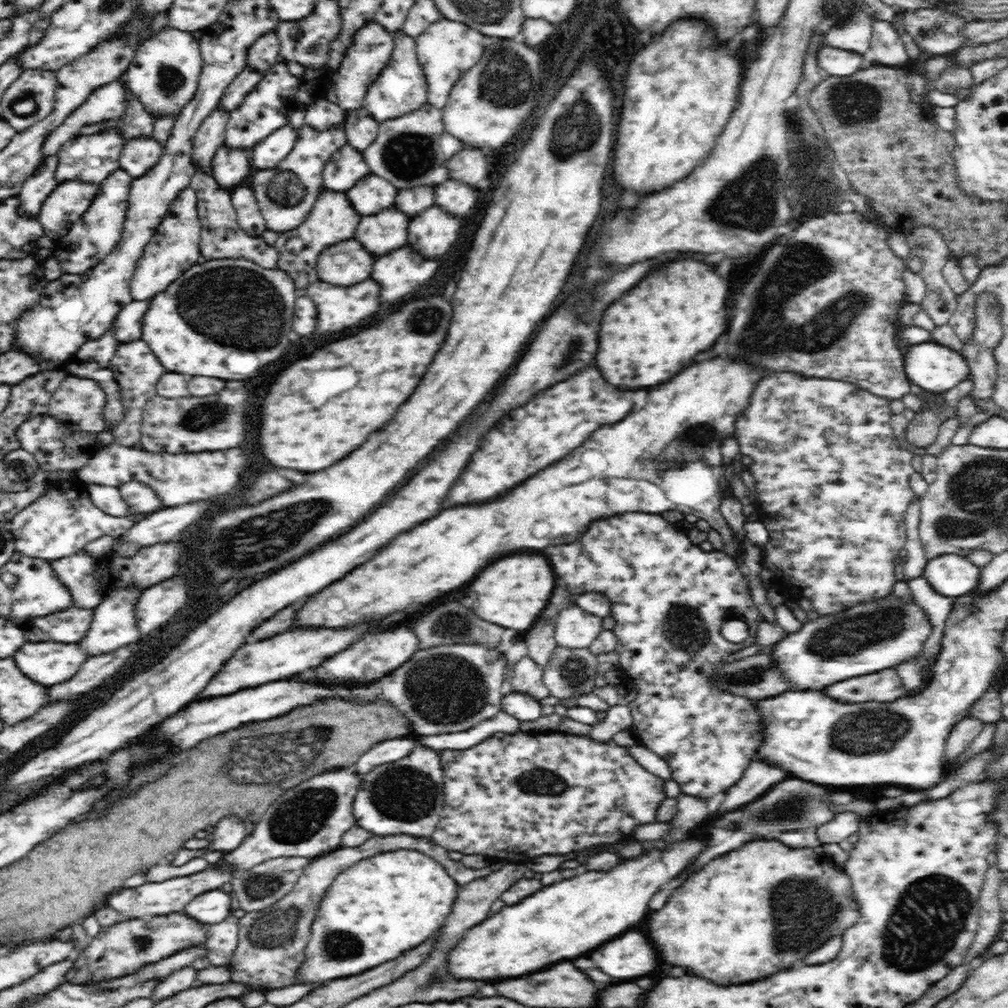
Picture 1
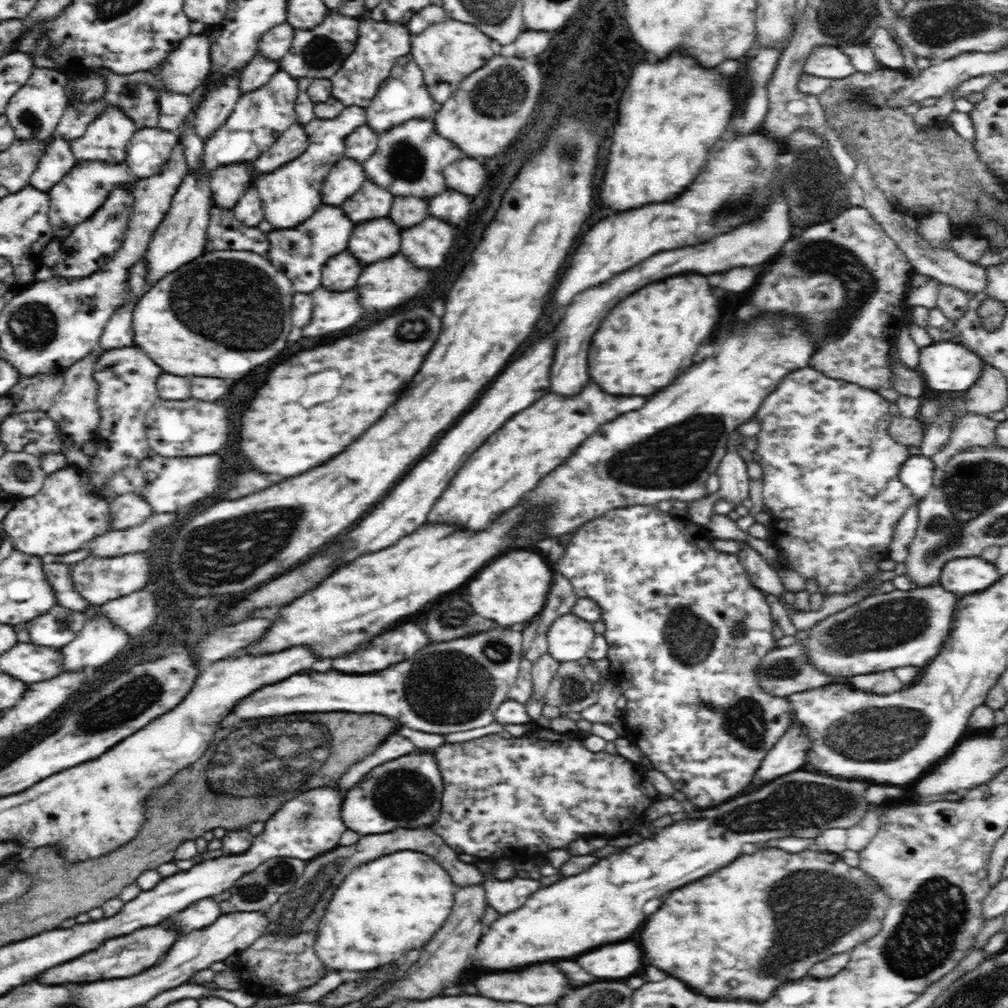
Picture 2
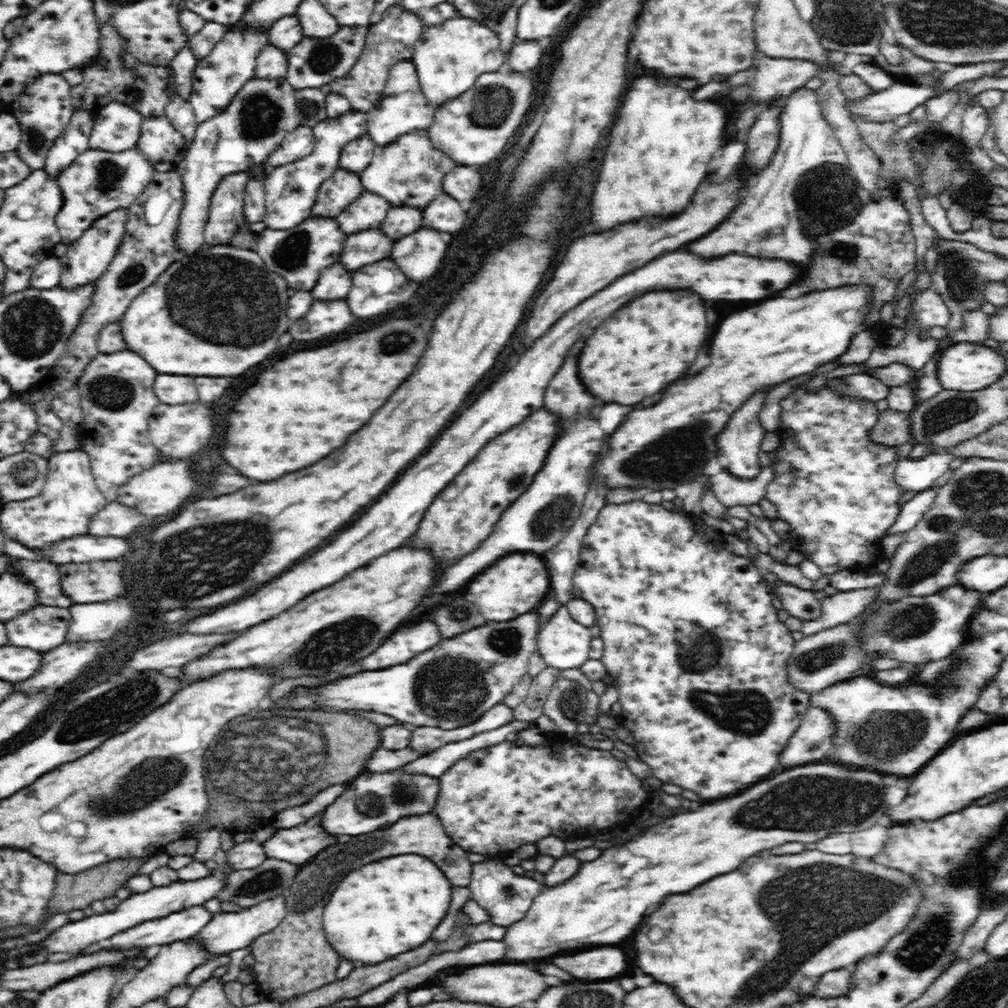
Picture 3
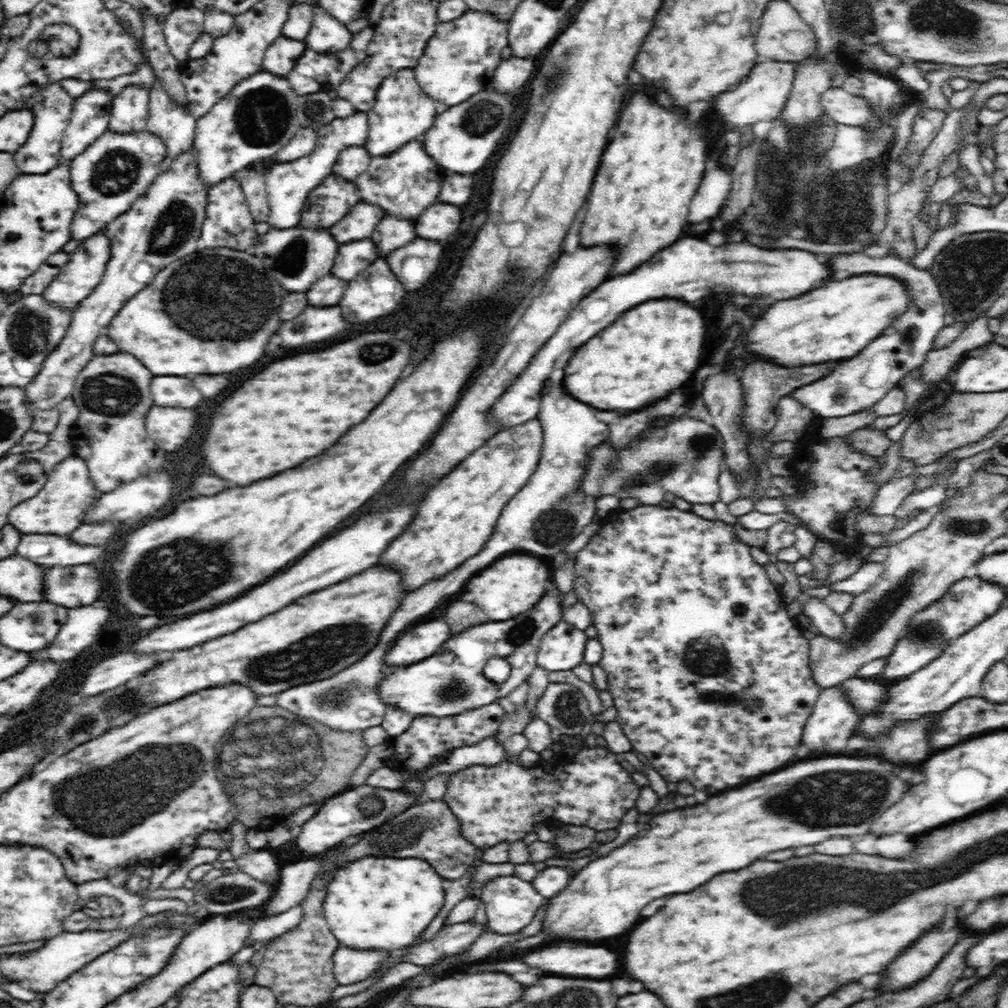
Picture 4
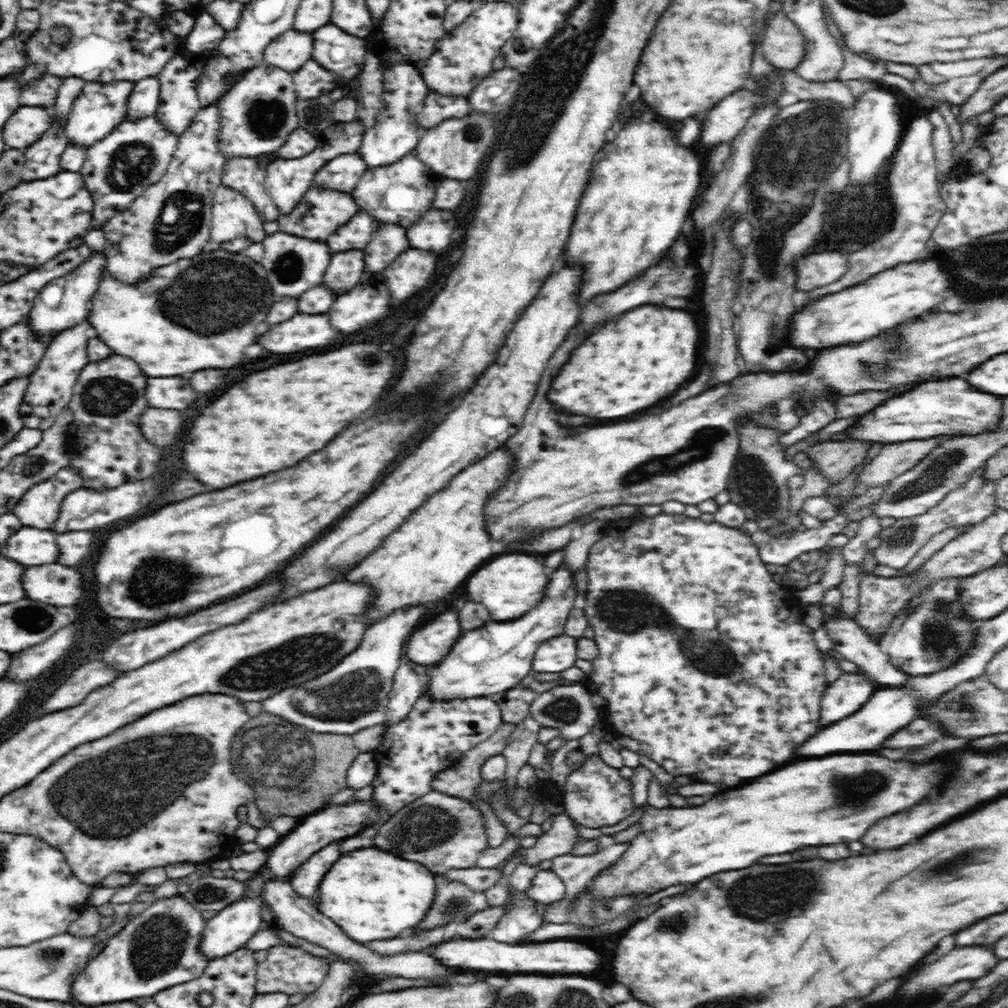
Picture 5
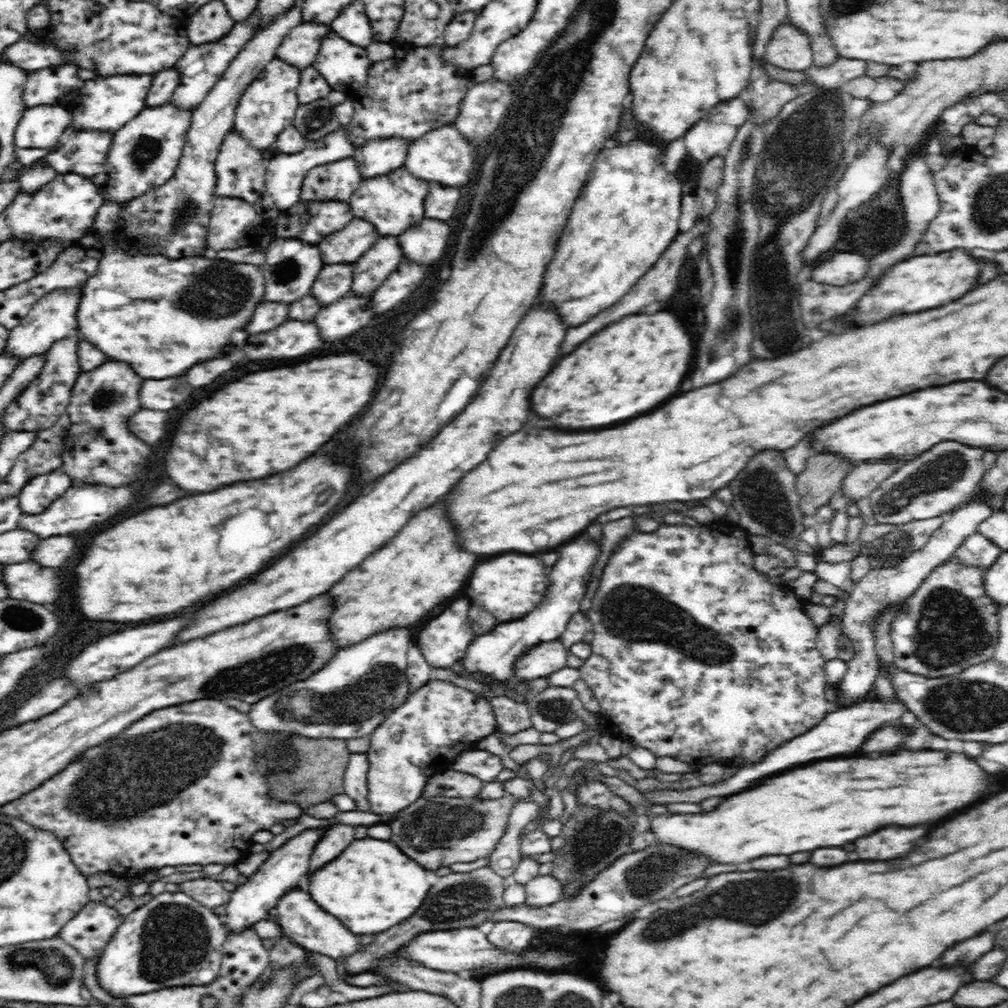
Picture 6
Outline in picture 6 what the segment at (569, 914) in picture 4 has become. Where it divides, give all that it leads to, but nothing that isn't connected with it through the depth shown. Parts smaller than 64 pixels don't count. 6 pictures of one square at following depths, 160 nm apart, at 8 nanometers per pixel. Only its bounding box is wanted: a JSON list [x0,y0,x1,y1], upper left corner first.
[602,750,990,864]

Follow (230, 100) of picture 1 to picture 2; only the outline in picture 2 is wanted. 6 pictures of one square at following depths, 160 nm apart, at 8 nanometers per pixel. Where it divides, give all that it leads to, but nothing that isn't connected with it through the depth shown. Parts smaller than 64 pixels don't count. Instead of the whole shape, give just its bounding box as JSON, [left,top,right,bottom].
[240,53,280,93]

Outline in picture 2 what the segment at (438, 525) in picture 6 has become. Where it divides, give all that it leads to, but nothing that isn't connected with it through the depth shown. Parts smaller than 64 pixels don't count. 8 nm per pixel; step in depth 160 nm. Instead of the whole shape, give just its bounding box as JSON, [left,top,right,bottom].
[428,384,620,530]

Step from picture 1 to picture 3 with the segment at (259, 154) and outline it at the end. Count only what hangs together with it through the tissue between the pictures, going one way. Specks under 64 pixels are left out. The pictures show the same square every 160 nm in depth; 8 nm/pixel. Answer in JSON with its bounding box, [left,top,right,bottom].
[268,126,314,167]

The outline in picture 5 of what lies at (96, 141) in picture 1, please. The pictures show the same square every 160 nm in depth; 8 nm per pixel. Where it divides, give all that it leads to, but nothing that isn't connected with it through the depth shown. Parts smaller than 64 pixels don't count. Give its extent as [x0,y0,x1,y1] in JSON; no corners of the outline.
[125,77,159,121]

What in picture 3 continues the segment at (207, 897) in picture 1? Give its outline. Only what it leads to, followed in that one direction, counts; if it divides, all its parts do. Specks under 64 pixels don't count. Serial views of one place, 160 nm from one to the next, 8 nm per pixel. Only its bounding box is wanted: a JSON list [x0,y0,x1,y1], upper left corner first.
[88,905,213,952]

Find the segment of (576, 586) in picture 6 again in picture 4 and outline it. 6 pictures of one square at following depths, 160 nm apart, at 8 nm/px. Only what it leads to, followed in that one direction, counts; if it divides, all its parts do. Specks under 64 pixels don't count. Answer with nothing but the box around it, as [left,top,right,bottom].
[380,592,562,717]

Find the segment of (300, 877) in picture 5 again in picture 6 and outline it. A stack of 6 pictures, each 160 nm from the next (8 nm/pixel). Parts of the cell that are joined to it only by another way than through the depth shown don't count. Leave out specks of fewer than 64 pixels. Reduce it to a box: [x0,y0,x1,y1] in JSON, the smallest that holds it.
[310,824,354,872]

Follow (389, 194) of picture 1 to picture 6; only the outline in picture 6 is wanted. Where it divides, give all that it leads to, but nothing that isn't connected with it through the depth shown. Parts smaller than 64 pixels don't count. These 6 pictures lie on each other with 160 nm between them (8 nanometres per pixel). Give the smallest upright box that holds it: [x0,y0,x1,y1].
[318,220,378,264]

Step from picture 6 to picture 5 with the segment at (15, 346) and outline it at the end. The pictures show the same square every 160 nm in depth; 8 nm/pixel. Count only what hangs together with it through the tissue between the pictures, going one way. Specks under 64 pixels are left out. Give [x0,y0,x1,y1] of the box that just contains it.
[28,250,106,338]

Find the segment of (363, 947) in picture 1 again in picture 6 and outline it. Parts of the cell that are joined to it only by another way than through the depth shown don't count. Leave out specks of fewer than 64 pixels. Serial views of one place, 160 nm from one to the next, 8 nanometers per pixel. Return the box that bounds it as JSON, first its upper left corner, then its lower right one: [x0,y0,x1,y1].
[309,838,431,937]

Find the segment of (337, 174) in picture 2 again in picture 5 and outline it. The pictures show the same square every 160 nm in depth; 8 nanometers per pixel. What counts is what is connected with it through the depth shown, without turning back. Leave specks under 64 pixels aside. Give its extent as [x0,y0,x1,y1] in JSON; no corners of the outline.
[277,186,358,240]

